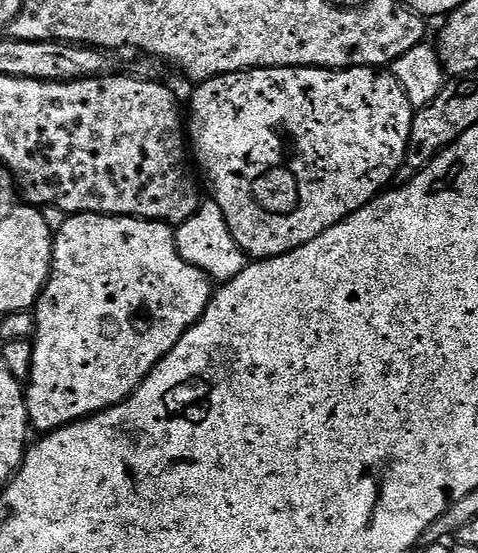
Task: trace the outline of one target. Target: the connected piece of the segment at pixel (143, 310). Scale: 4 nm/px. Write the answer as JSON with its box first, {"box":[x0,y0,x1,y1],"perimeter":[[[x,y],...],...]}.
{"box":[25,213,211,434],"perimeter":[[[75,213],[69,215],[62,229],[53,239],[53,269],[49,272],[49,281],[35,306],[37,331],[32,338],[33,367],[25,389],[25,406],[29,412],[29,423],[38,434],[53,433],[65,425],[73,425],[84,417],[94,417],[106,409],[128,401],[140,385],[145,382],[157,364],[179,343],[179,339],[195,322],[201,320],[211,300],[211,282],[191,263],[179,255],[174,230],[166,222],[150,221],[143,217],[107,217],[103,213]]]}

